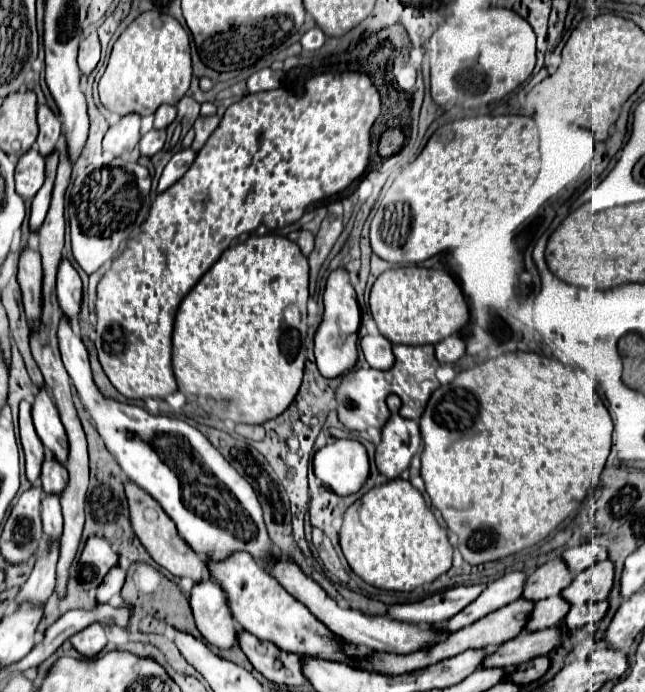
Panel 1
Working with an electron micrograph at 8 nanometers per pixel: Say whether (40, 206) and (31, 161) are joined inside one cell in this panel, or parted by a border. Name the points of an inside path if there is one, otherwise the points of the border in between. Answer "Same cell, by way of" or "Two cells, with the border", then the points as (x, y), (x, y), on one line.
Two cells, with the border (32, 200), (35, 198), (35, 195), (39, 192), (39, 189), (41, 189), (41, 187), (43, 186), (45, 180), (45, 158)

